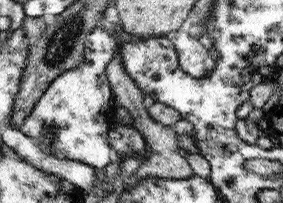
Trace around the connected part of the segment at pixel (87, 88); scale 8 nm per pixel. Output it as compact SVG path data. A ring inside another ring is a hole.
M101 26L95 27L86 36L84 62L63 72L49 84L35 103L21 130L29 138L40 140L46 128L52 126L52 150L61 159L75 160L94 169L104 169L114 162L117 153L108 141L108 130L114 120L114 110L113 106L111 107L114 94L106 76L106 66L118 48L119 44L113 34Z

